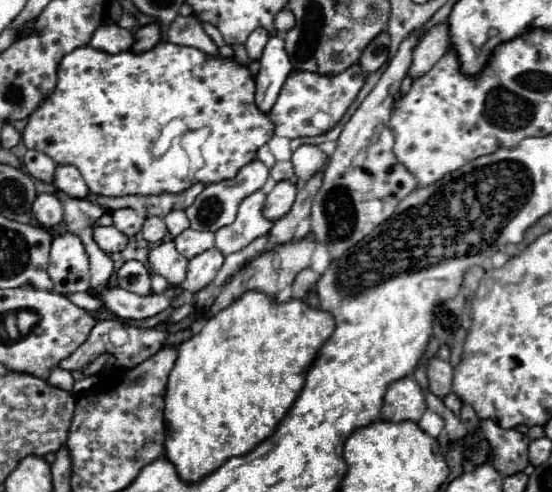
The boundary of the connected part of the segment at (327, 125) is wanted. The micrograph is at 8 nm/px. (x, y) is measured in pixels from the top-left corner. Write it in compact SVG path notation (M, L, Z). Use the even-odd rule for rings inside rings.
M359 63L351 65L349 69L337 75L293 71L287 77L277 103L269 113L269 119L275 125L275 135L295 139L295 137L313 137L327 132L345 115L345 111L355 101L363 85L365 85L365 71L361 69Z

